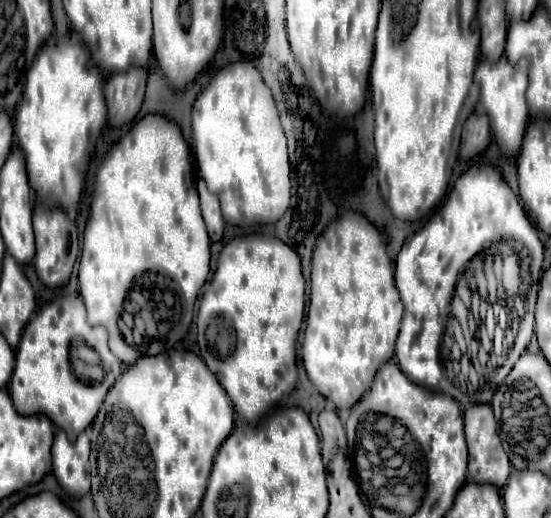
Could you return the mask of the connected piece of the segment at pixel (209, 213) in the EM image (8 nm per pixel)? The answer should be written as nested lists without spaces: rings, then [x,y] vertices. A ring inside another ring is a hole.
[[[199,179],[199,183],[197,183],[197,191],[201,197],[201,213],[203,213],[203,221],[207,225],[209,237],[211,237],[211,241],[219,241],[223,237],[223,229],[225,229],[225,221],[223,221],[221,209],[219,209],[219,199],[217,199],[217,195],[213,195],[207,189],[203,179]]]

